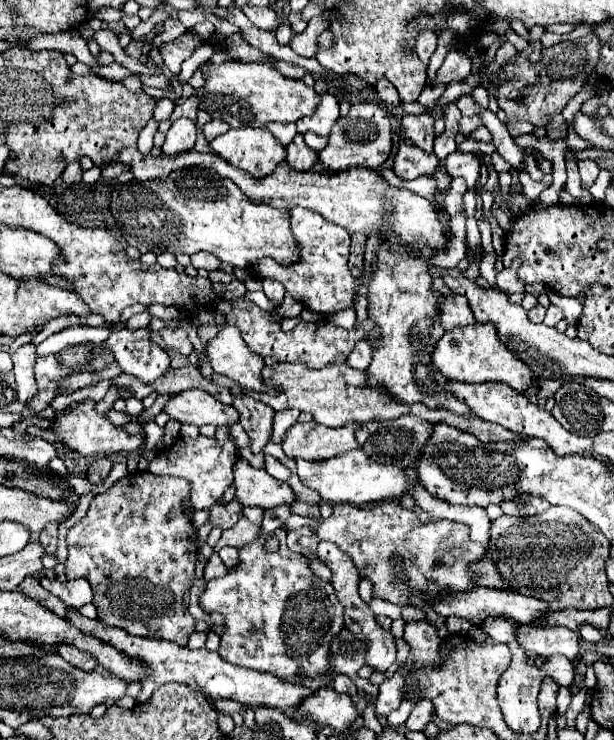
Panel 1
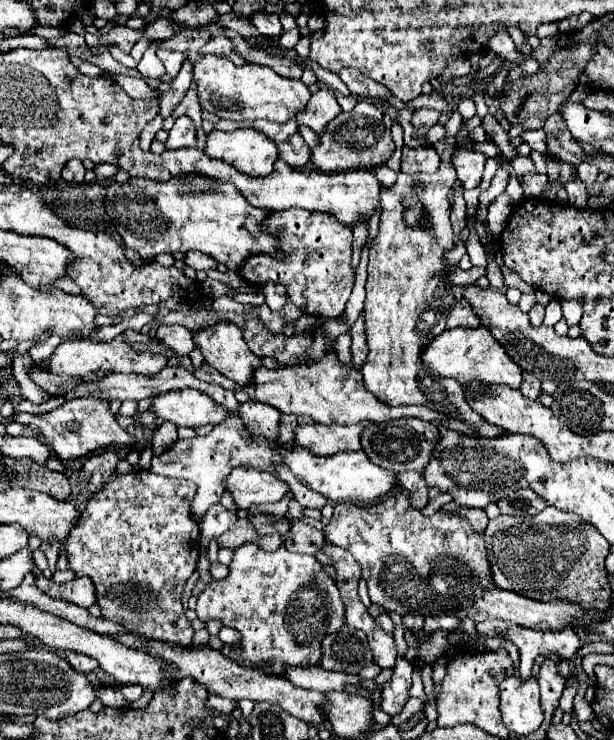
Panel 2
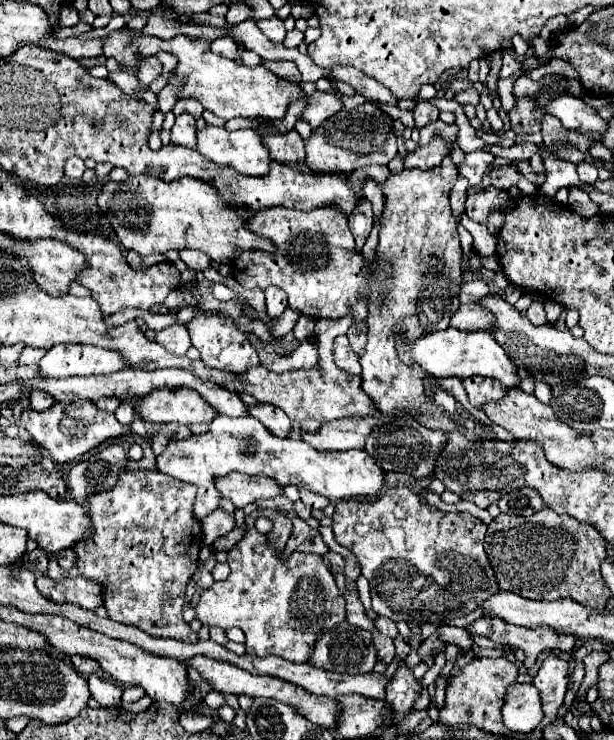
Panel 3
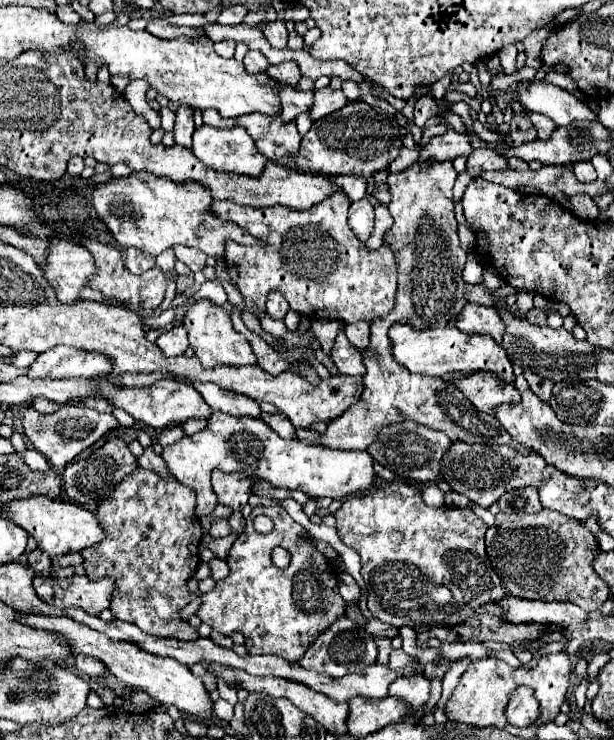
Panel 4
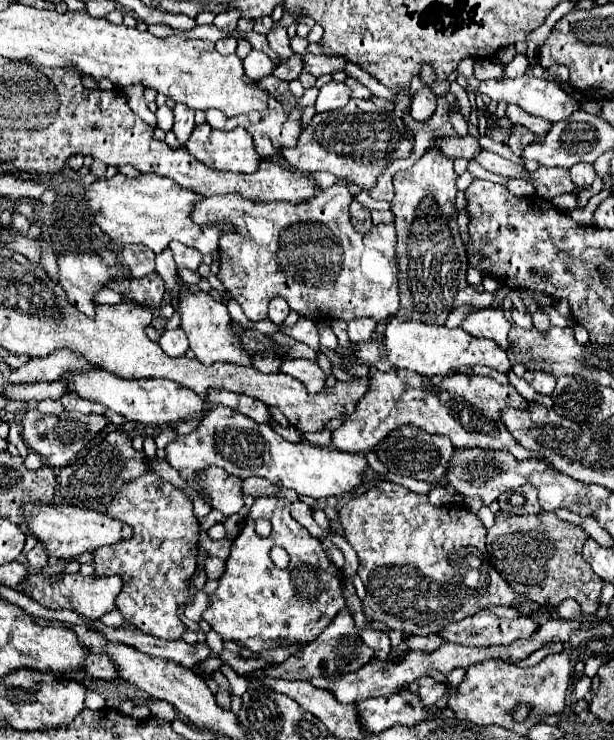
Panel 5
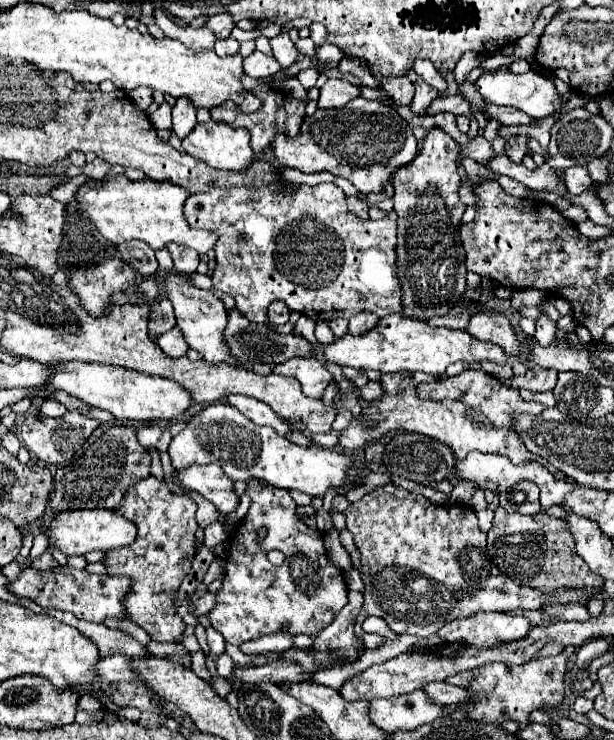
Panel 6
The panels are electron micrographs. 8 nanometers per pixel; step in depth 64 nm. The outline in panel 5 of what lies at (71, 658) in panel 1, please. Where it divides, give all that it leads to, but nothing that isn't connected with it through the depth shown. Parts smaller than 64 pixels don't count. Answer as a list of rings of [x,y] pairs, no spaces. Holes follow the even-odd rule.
[[[93,654],[86,656],[84,670],[88,676],[96,680],[118,680],[118,666],[108,654]]]

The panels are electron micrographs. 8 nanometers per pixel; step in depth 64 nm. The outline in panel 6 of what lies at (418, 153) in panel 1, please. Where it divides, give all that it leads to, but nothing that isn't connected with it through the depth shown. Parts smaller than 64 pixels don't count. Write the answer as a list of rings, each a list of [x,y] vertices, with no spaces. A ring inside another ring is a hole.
[[[480,134],[474,140],[468,142],[468,148],[462,150],[462,154],[470,156],[472,160],[476,160],[478,164],[484,164],[484,166],[486,166],[486,160],[490,160],[492,156],[496,156],[492,144],[484,136],[480,136]]]

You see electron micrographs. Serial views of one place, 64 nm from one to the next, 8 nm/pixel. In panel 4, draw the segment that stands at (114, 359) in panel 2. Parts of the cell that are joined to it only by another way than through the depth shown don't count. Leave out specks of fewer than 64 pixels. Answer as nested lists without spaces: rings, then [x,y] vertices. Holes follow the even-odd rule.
[[[52,348],[40,354],[30,366],[26,376],[28,378],[94,378],[102,374],[110,374],[112,364],[106,356],[96,356],[90,352],[80,352],[78,348]]]

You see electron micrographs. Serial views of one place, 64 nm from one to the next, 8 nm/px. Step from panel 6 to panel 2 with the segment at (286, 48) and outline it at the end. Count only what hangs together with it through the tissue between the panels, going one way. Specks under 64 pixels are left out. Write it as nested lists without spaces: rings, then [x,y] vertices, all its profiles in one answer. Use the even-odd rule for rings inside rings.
[[[256,12],[250,22],[254,24],[254,28],[272,40],[280,40],[282,34],[282,24],[280,24],[280,16],[278,14],[264,14],[264,12]]]

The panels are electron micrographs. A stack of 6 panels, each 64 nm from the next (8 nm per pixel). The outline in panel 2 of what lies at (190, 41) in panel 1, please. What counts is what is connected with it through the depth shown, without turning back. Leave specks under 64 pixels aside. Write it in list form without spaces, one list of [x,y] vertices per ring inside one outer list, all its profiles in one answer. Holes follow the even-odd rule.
[[[160,50],[160,52],[158,52],[158,58],[160,58],[160,62],[162,62],[164,68],[166,68],[166,72],[168,72],[172,78],[178,74],[178,70],[180,70],[180,66],[182,66],[182,62],[184,62],[184,56],[180,56],[180,52],[168,52],[168,50]]]

